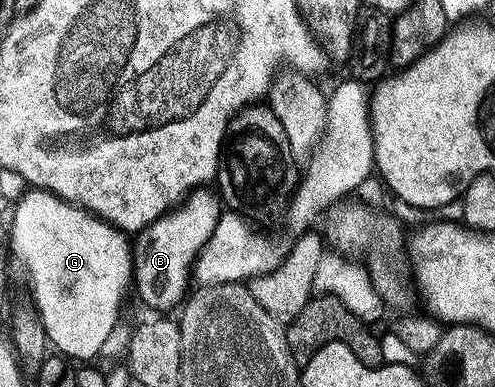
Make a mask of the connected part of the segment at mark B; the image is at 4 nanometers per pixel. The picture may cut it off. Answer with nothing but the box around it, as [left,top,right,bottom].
[132,188,223,312]

